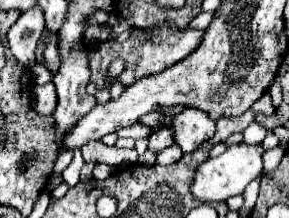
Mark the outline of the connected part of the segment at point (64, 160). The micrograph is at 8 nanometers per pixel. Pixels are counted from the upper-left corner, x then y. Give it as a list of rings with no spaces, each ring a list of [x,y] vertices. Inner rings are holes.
[[[62,150],[60,154],[58,154],[58,158],[56,158],[56,164],[54,164],[54,172],[56,172],[56,178],[58,178],[58,182],[60,182],[60,172],[70,164],[70,160],[72,160],[72,152],[70,150]]]

